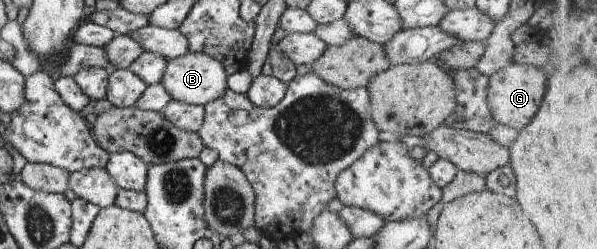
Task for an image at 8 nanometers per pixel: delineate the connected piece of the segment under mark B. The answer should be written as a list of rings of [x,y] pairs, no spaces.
[[[189,52],[182,55],[182,57],[168,60],[161,85],[168,91],[172,100],[206,106],[208,103],[220,99],[226,93],[228,89],[227,77],[224,67],[210,55]]]

